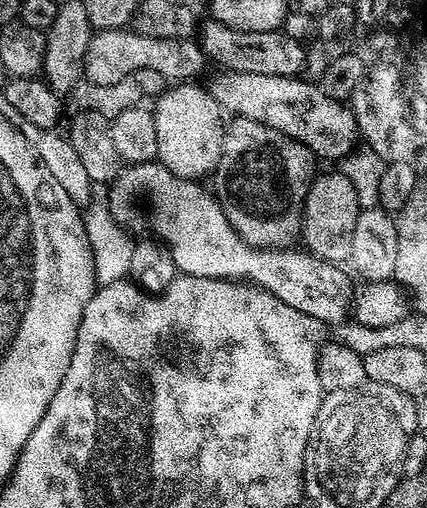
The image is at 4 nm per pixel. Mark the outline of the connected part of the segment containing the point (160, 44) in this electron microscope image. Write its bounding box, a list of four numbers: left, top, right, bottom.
[83,29,207,85]

